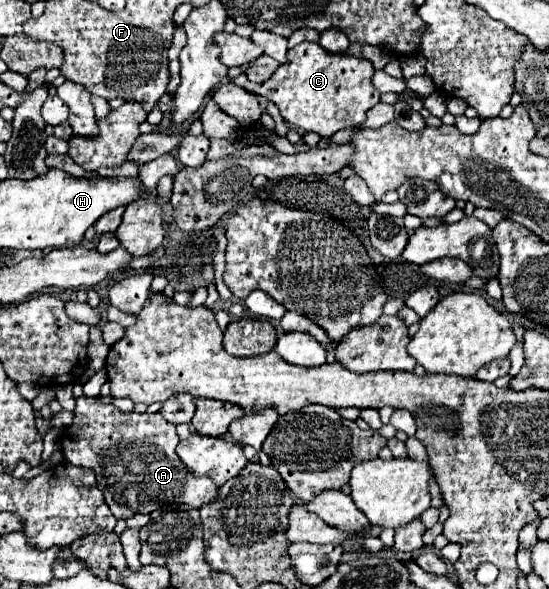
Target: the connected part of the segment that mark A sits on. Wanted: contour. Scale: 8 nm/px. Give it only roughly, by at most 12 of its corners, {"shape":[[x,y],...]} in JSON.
{"shape":[[76,398],[60,444],[116,518],[202,508],[218,486],[176,456],[176,426]]}

